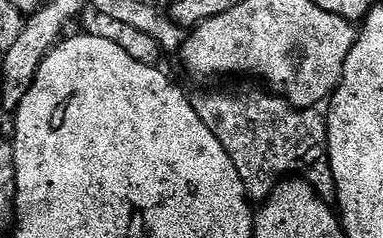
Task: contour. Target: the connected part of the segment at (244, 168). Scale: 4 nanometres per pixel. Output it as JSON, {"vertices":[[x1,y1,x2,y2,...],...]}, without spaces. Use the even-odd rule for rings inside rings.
{"vertices":[[252,89,249,93,204,93,194,101,198,119,202,119,202,123,214,131,214,139,226,147,226,155,230,155,238,171,238,179,242,179,249,202,263,203,281,181,293,175,312,185,317,195,325,201,335,202,336,184,328,162,328,123,325,114,316,107,301,109,284,100,283,96,260,89]]}

